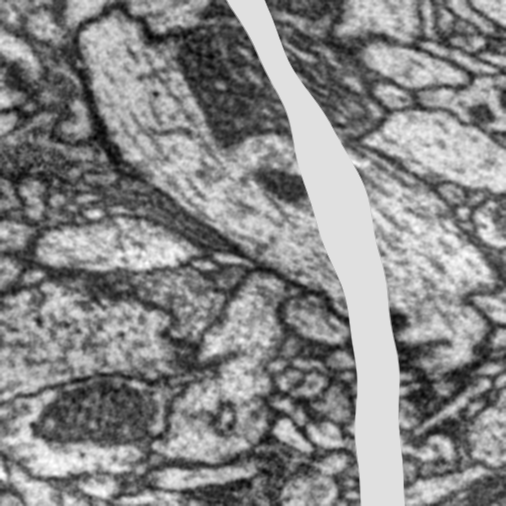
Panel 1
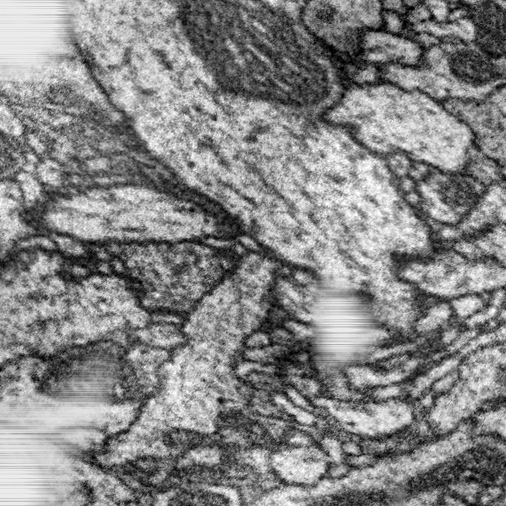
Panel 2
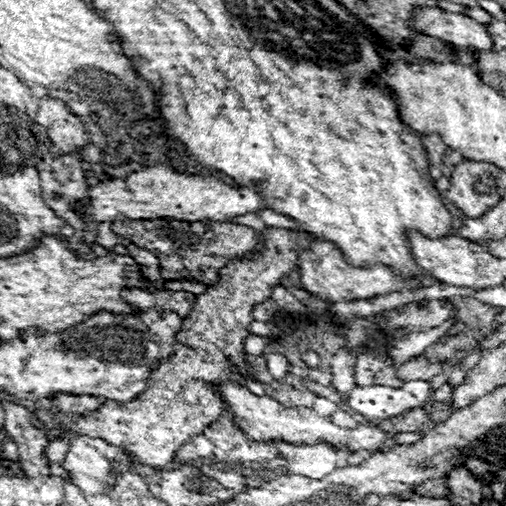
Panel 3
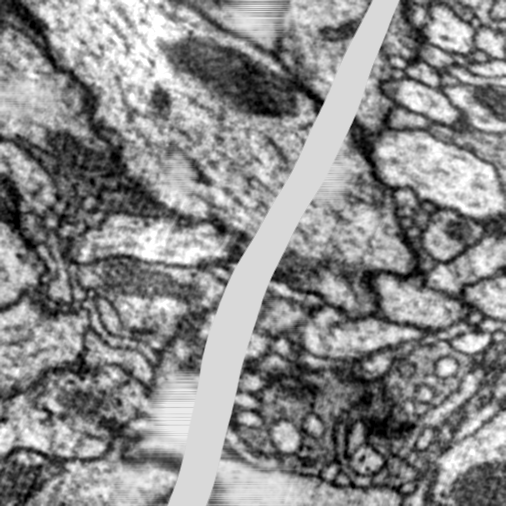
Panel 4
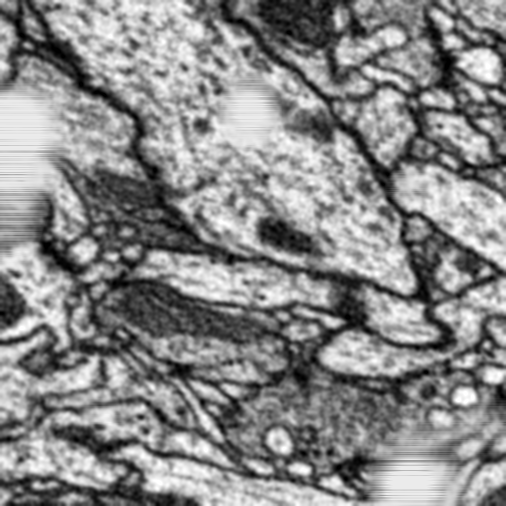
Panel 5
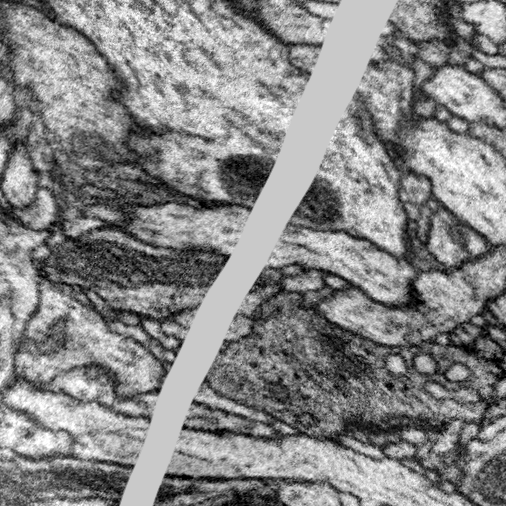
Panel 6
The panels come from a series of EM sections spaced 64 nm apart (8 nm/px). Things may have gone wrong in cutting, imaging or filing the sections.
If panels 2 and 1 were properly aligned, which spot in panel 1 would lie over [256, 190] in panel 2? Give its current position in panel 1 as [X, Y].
[255, 220]

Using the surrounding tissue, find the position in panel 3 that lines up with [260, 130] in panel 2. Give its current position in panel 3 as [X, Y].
[280, 96]

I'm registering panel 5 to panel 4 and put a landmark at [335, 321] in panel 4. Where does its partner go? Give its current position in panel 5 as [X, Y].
[344, 341]

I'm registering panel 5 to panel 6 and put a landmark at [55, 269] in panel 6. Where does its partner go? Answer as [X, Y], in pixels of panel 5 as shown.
[91, 313]

